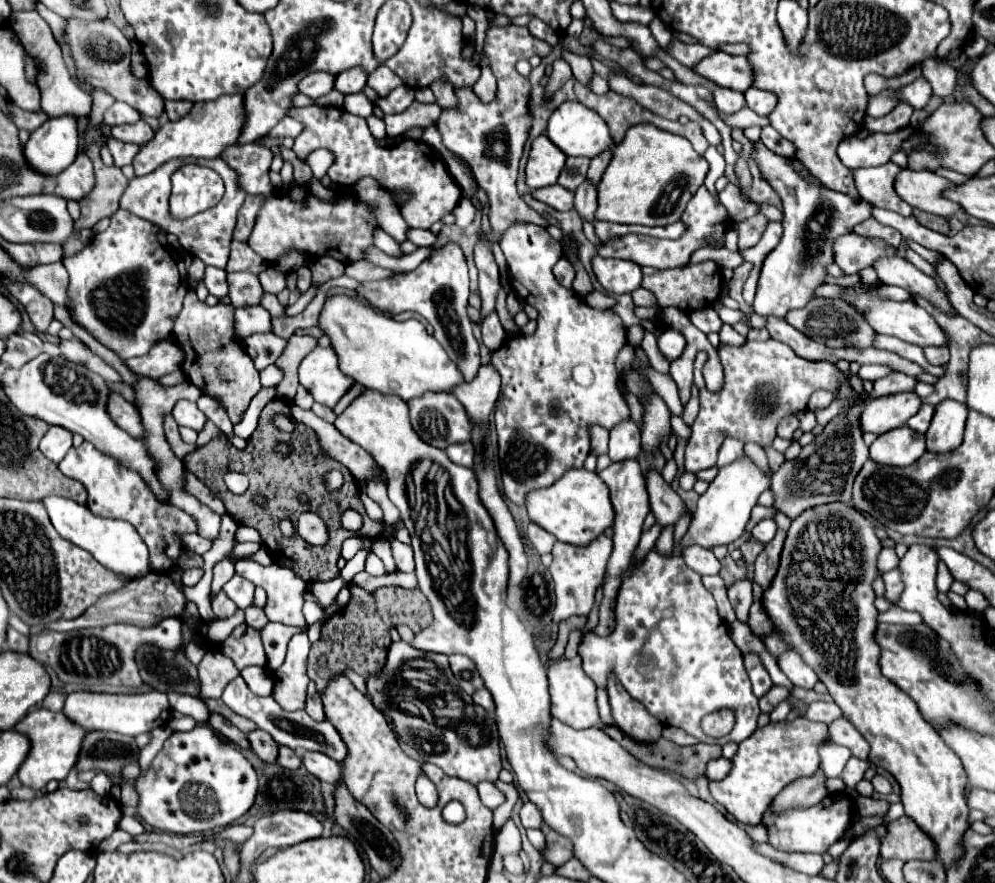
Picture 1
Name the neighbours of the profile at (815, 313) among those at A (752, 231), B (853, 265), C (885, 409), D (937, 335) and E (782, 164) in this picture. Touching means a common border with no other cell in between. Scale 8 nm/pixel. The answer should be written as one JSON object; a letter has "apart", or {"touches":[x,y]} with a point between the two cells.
{"A":"apart","B":"apart","C":"apart","D":{"touches":[861,314]},"E":{"touches":[799,308]}}

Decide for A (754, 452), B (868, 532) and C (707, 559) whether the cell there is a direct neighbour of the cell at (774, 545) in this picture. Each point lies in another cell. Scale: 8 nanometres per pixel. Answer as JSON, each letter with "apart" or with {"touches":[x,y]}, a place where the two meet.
{"A":"apart","B":{"touches":[778,562]},"C":"apart"}

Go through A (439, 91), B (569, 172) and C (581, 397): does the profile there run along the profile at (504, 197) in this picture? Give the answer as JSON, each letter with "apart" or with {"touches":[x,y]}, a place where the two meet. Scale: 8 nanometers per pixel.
{"A":{"touches":[456,100]},"B":"apart","C":{"touches":[518,221]}}

